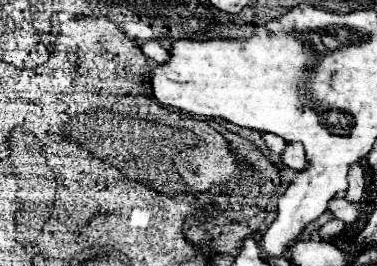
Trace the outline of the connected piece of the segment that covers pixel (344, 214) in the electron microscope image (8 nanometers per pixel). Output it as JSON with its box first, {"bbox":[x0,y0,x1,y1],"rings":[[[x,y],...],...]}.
{"bbox":[331,199,361,225],"rings":[[[333,199],[333,201],[331,201],[331,211],[333,211],[333,215],[335,215],[337,219],[341,219],[345,225],[353,225],[353,223],[357,223],[359,217],[361,217],[361,211],[359,211],[353,203],[349,203],[347,199]]]}

